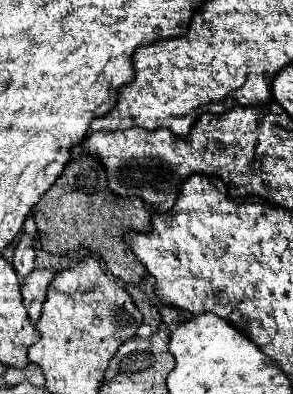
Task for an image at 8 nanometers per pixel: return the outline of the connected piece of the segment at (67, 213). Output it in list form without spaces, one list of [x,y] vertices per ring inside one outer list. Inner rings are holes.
[[[83,154],[79,160],[65,166],[63,174],[35,206],[33,218],[39,226],[45,252],[67,258],[75,258],[81,250],[95,256],[101,254],[99,260],[103,260],[105,268],[115,278],[121,278],[125,284],[139,284],[143,280],[145,268],[137,262],[123,238],[129,232],[151,232],[151,212],[141,198],[115,198],[111,190],[107,190],[103,166],[89,154]]]

